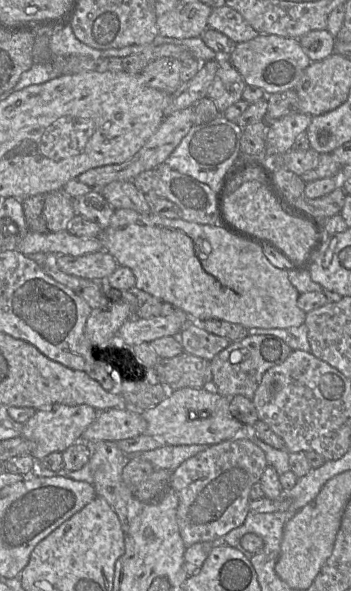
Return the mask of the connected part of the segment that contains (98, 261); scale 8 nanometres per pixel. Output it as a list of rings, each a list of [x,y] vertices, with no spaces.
[[[104,249],[82,256],[58,255],[55,264],[69,275],[98,282],[105,282],[118,266],[115,258]]]

